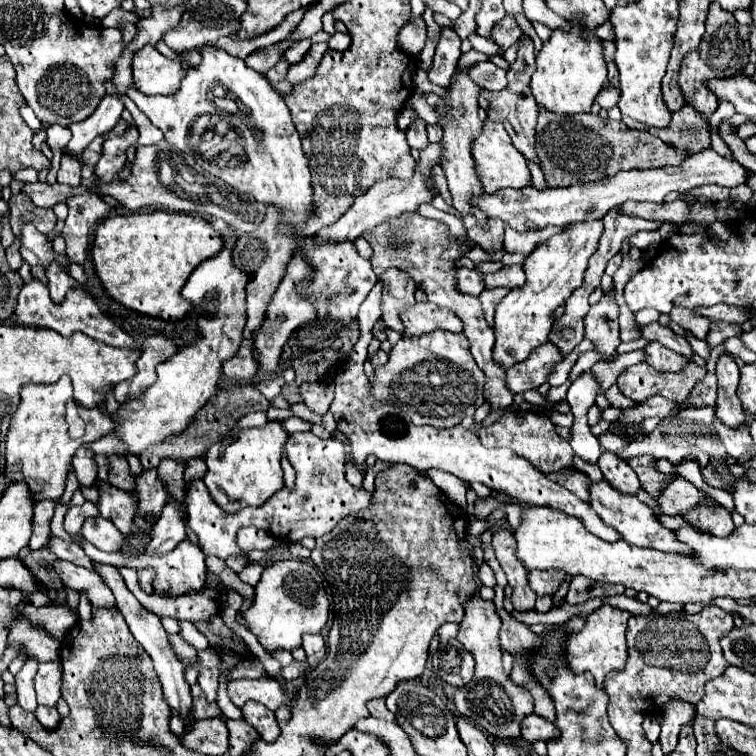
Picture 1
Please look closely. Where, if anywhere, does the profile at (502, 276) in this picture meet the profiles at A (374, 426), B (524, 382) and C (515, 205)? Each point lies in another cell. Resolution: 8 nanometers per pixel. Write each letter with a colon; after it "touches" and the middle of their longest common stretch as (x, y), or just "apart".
A: apart
B: apart
C: apart

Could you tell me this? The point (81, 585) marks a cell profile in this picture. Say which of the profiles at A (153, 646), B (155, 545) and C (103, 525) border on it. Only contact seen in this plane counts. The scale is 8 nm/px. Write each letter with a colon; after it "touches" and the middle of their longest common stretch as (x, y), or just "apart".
A: touches (109, 588)
B: apart
C: apart

